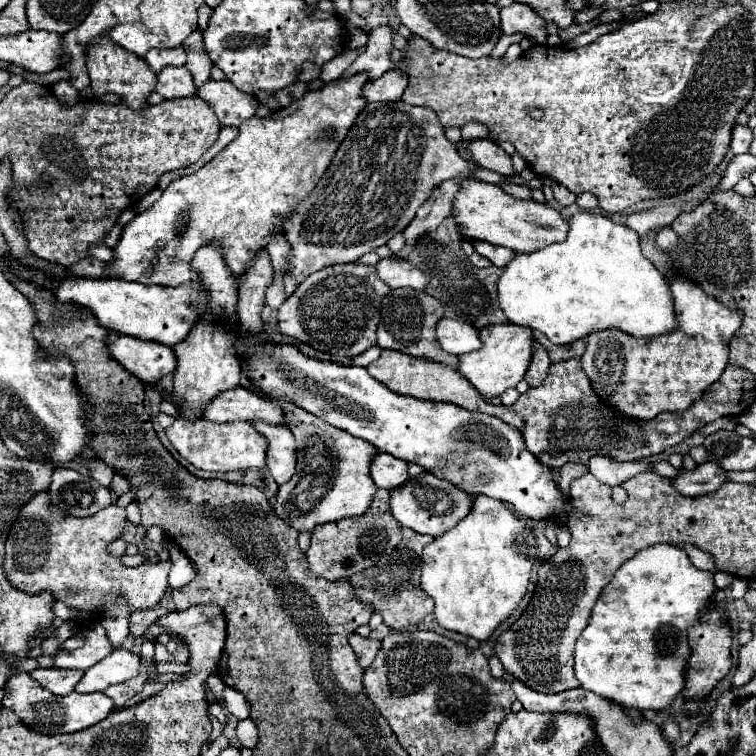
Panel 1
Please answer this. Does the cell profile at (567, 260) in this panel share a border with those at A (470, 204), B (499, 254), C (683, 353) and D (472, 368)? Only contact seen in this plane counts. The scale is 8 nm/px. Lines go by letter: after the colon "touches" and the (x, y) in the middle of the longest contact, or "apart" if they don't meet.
A: touches (548, 244)
B: touches (510, 260)
C: touches (650, 336)
D: touches (520, 325)

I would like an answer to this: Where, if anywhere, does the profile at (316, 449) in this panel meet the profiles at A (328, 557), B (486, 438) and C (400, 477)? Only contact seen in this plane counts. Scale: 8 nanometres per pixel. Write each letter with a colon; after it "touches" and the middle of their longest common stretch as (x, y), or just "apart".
A: touches (347, 517)
B: touches (329, 423)
C: touches (370, 472)

